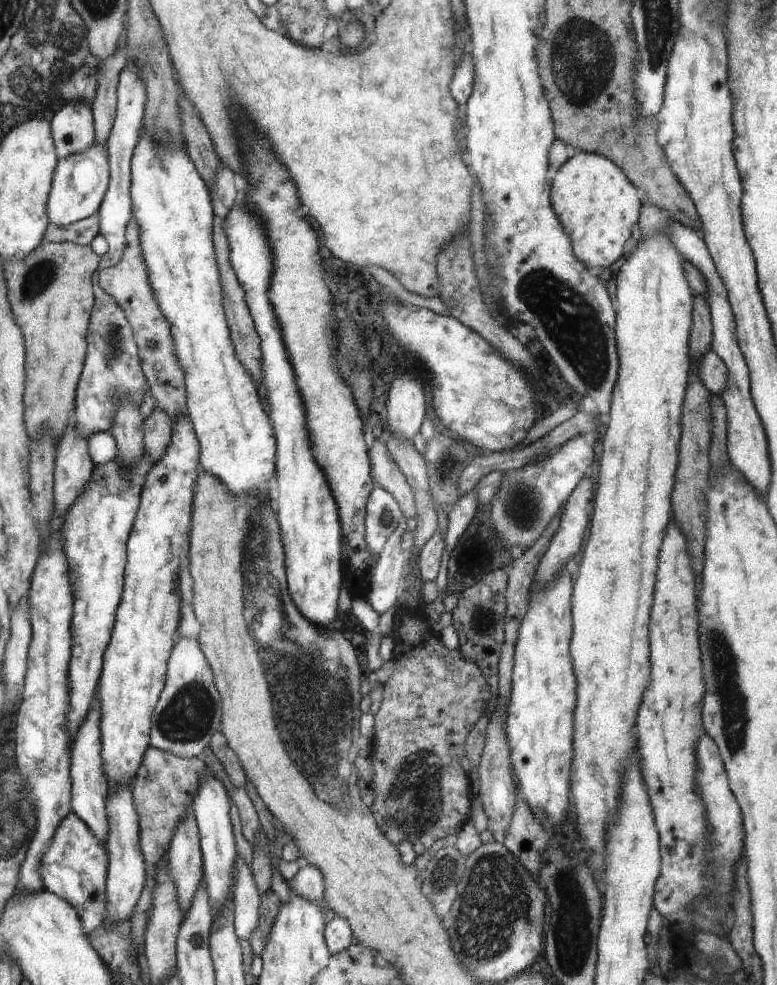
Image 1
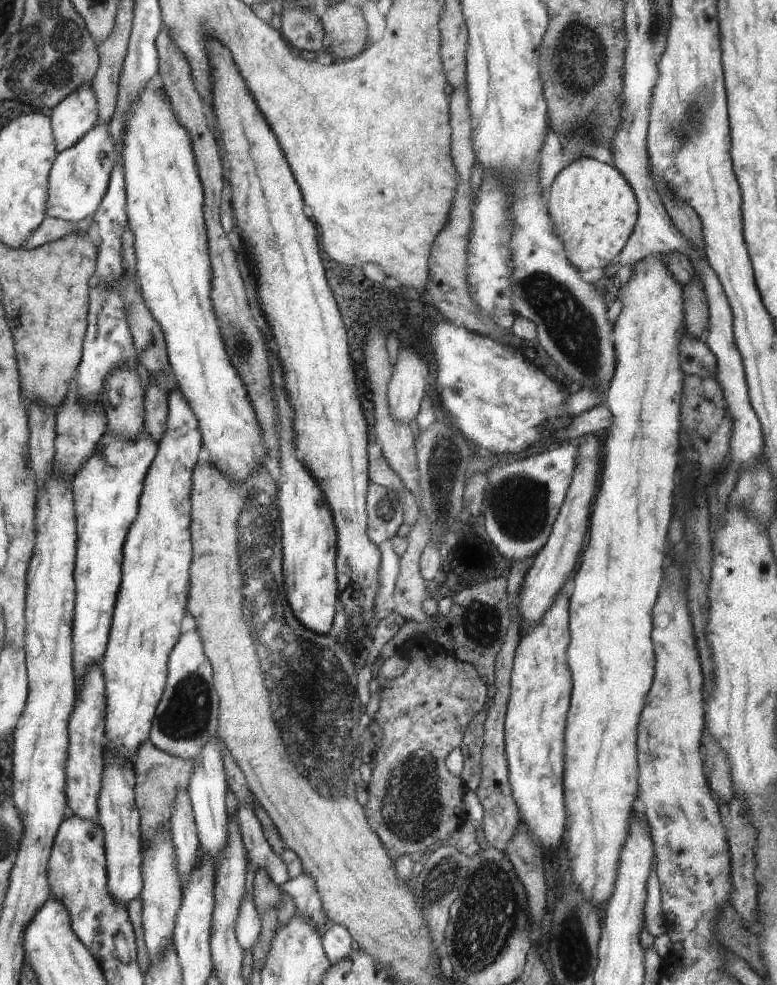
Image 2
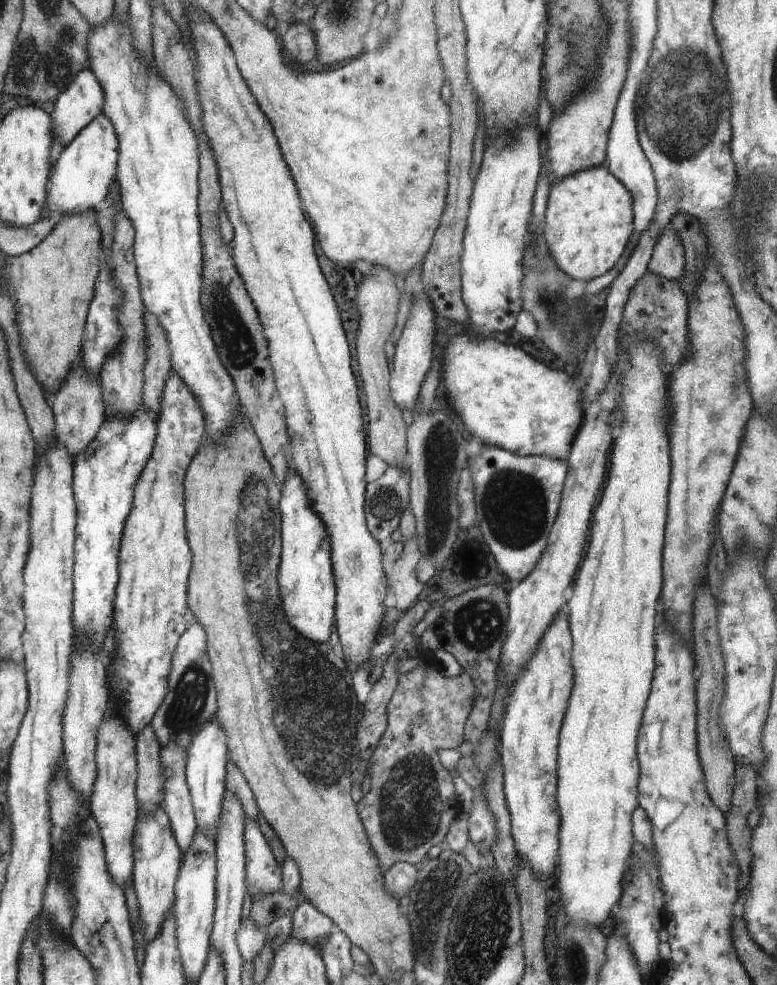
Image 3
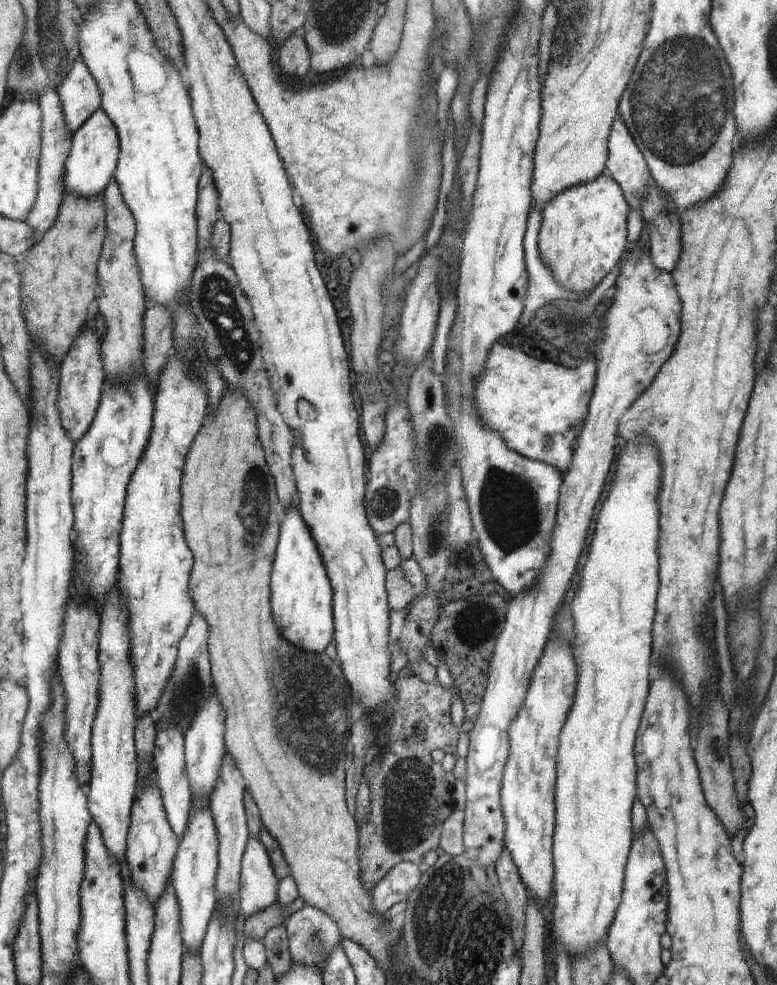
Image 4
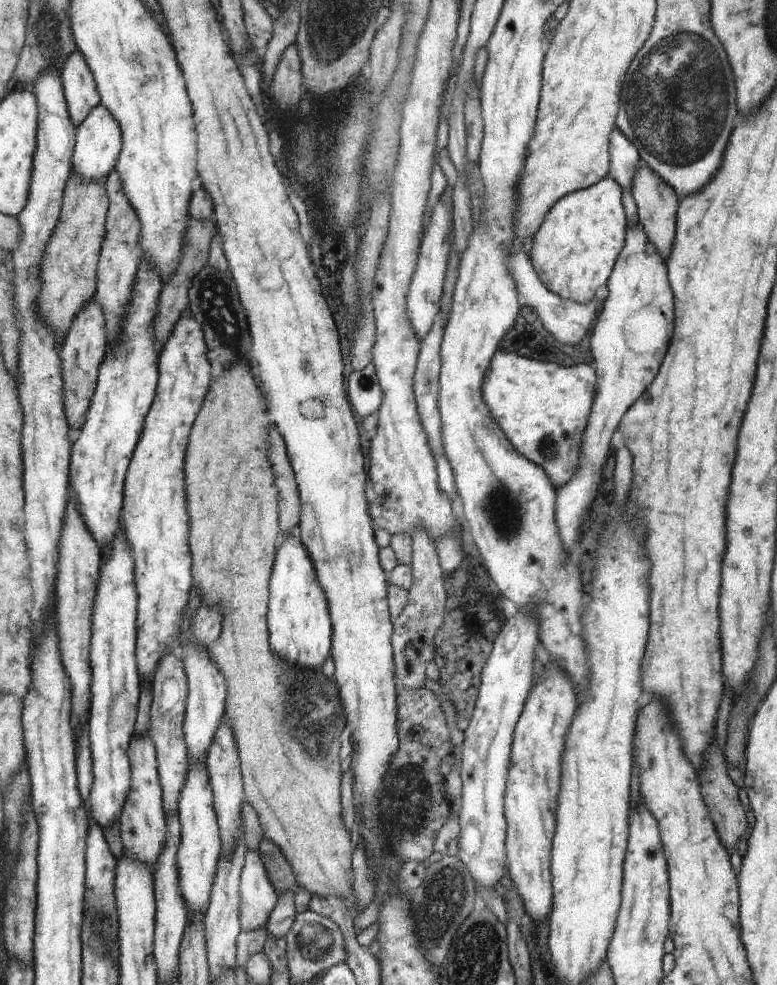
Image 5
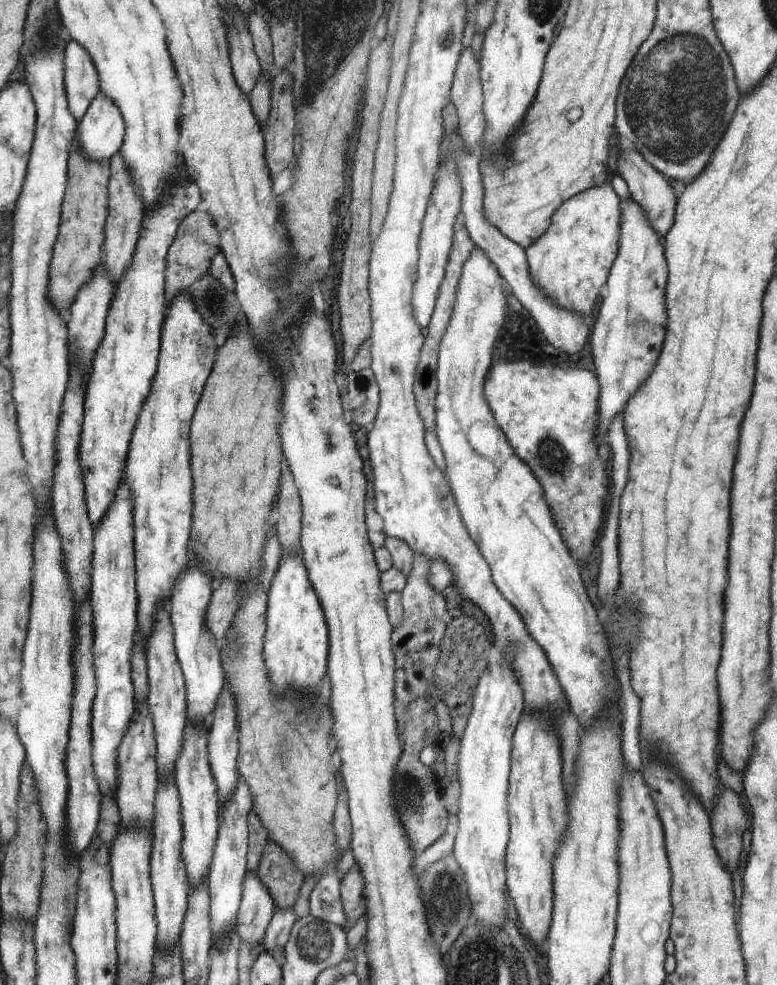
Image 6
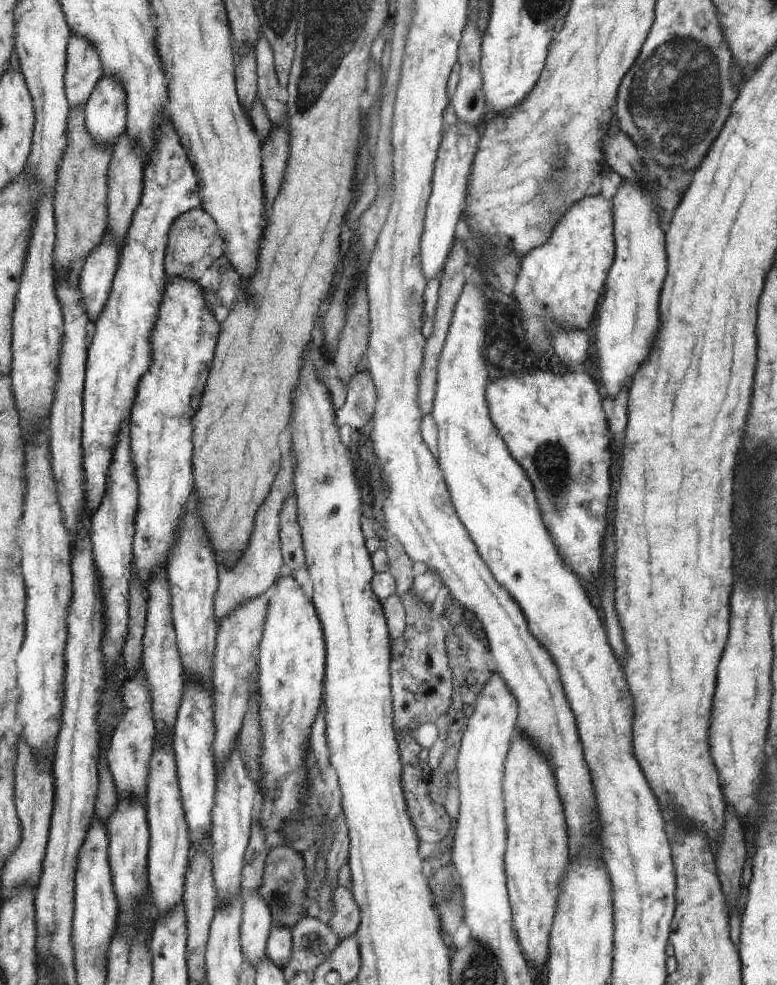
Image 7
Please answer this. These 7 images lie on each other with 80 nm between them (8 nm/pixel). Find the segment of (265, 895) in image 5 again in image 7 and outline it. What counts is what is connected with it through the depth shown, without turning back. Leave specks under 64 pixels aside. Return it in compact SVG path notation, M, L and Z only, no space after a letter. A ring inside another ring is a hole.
M258 892L241 895L241 899L241 947L244 949L244 958L256 968L267 956L269 932L273 927L271 912Z

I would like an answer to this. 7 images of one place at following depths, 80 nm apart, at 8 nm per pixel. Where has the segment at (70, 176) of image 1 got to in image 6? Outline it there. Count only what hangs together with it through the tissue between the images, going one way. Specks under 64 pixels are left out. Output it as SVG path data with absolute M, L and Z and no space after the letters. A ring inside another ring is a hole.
M98 91L89 103L77 125L78 149L87 159L106 163L124 144L125 119L118 105L102 91Z

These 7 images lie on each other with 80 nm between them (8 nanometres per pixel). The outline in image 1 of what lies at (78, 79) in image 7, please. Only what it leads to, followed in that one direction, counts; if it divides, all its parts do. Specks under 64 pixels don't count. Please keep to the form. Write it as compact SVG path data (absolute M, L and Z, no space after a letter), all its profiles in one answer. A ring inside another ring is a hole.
M68 101L50 121L54 144L59 159L80 154L94 144L95 128L93 110L88 102Z

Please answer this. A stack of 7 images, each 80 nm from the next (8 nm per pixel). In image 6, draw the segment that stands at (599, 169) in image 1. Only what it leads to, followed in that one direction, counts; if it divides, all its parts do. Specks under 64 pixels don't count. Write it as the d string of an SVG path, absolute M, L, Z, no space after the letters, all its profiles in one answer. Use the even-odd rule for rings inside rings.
M610 183L573 196L558 207L544 235L525 248L531 283L551 303L587 317L591 314L600 288L616 262L622 220L622 204Z

